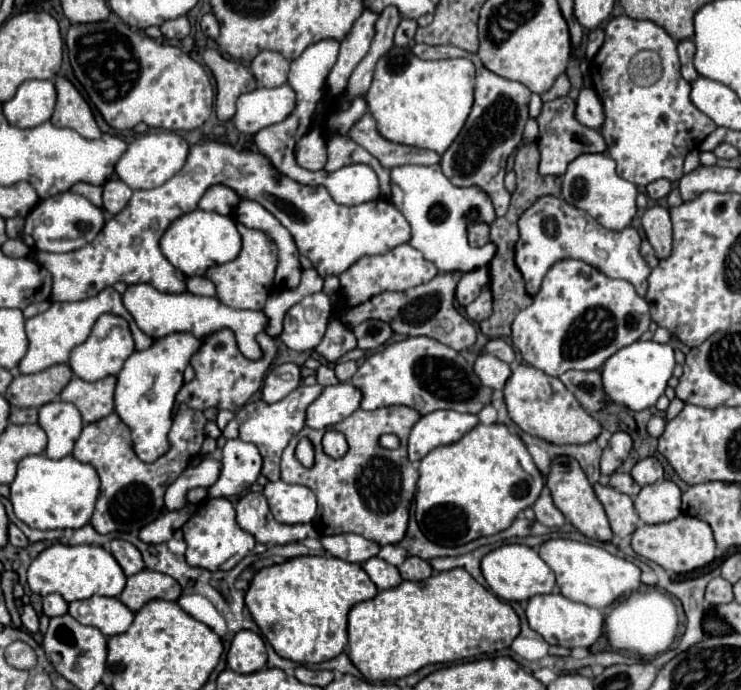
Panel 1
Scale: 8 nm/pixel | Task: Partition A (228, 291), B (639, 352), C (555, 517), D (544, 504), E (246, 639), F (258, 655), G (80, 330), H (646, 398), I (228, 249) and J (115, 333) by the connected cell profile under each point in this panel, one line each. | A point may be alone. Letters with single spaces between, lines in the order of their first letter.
A
B H
C D
E F
G
I
J

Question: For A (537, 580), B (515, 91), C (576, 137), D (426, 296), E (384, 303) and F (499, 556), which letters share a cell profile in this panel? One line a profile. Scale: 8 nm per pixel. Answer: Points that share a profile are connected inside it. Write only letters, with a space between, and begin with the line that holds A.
A F
B
C
D E

